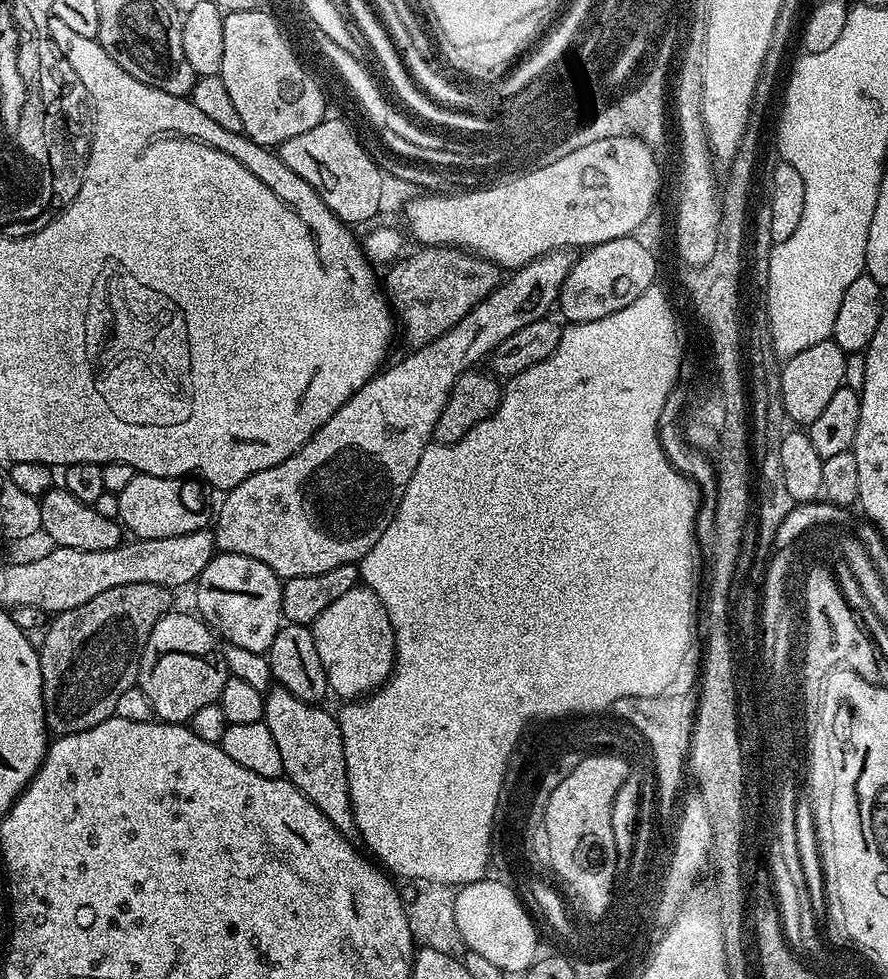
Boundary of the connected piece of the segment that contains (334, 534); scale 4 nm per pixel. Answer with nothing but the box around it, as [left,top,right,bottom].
[214,250,573,581]

